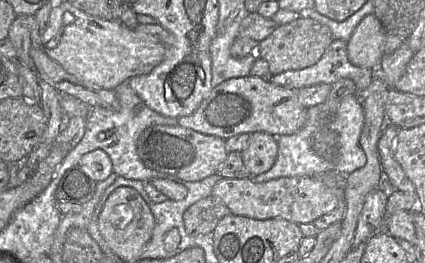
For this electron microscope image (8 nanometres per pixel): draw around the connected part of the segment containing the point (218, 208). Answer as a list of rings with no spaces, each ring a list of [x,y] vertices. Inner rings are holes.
[[[210,195],[197,201],[184,212],[186,232],[190,236],[213,233],[221,219],[229,214],[230,209],[220,199]]]

